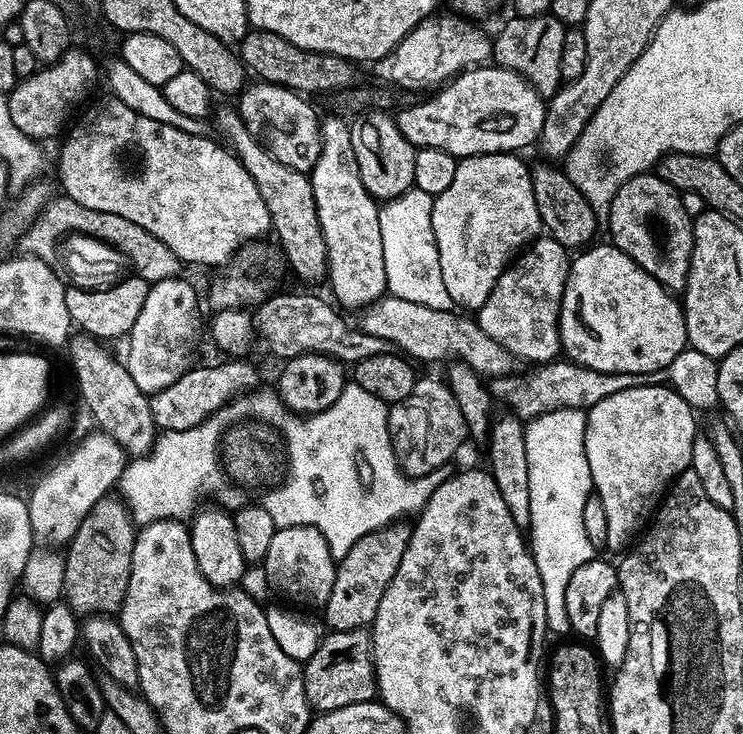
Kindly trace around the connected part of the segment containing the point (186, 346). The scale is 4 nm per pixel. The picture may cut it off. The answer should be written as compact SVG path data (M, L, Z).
M184 276L162 279L149 285L145 305L126 338L127 373L143 393L151 396L166 389L182 374L195 367L200 338L200 306L195 288Z

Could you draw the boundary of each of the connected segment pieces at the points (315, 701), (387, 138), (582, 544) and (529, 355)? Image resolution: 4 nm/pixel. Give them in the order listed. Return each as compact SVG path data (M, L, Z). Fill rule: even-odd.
M363 628L349 632L329 631L313 656L303 665L303 670L304 693L308 699L308 706L317 713L342 710L342 706L354 706L377 699L376 668L372 665L372 637Z
M364 110L350 124L350 142L354 145L354 158L358 158L358 174L362 178L362 186L377 202L387 202L398 198L414 186L414 158L416 150L406 138L402 138L402 130L398 130L395 119L384 112Z
M562 408L550 410L527 421L526 462L530 465L530 551L538 566L538 574L542 574L542 594L546 594L546 622L548 632L564 636L572 632L570 618L566 618L566 586L574 570L594 559L594 549L590 538L586 538L586 526L582 526L582 510L588 497L593 495L590 464L586 462L584 434L586 432L586 415L579 408Z
M537 238L533 240L527 250L521 251L512 260L509 267L504 269L498 278L494 290L490 290L490 298L478 309L478 323L494 342L498 342L506 350L512 352L513 357L528 362L551 362L561 355L560 347L560 303L564 293L564 283L568 277L570 263L569 249L562 247L557 240L551 238Z

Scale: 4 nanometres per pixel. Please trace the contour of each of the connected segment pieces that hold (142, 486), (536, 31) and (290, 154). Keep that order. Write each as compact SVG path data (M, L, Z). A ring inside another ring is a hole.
M348 382L345 383L342 394L338 398L338 402L334 402L334 406L321 412L313 412L311 416L301 416L298 412L291 412L283 404L280 400L279 391L272 389L271 392L270 389L260 386L237 396L229 404L223 404L210 418L198 422L198 426L190 426L190 430L161 431L157 435L156 441L152 443L151 450L145 456L129 459L123 474L120 475L118 492L124 503L128 505L128 511L131 512L133 521L137 525L143 526L152 524L156 520L187 521L197 511L198 505L196 503L199 502L200 496L204 495L213 496L216 499L213 501L225 510L243 508L244 505L253 503L259 497L256 495L264 488L262 503L266 514L270 514L270 518L274 518L277 528L314 526L326 538L332 556L339 558L350 550L350 546L354 546L354 542L358 542L358 538L362 538L379 528L386 528L393 521L400 522L408 518L404 516L410 515L409 517L411 517L413 514L419 513L430 498L430 494L434 494L436 487L454 472L451 463L444 464L438 470L425 476L408 476L405 472L400 471L400 465L397 464L396 455L392 449L392 439L388 433L388 409L389 405L383 404L378 398L374 398L374 394L362 390L362 386L358 386L355 382Z
M551 14L538 17L513 15L511 19L501 26L500 33L495 34L492 41L491 59L501 68L514 70L514 74L521 76L539 96L545 98L552 97L560 89L562 83L560 79L560 75L562 74L562 42L564 41L566 25L558 22L558 18L554 18Z
M252 82L239 93L238 100L240 117L252 137L267 152L274 154L274 158L278 158L282 166L290 166L305 174L311 173L314 162L318 162L318 154L322 150L321 117L316 116L315 110L312 109L312 104L308 101L311 99L277 84Z

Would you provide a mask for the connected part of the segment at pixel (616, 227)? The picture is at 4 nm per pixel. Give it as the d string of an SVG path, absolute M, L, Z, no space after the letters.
M652 172L631 176L620 187L618 194L614 194L606 213L606 219L608 219L608 232L612 235L609 236L611 243L615 244L618 250L634 258L634 262L638 262L638 266L642 266L646 274L653 276L669 292L683 293L687 285L687 272L691 266L693 217L686 214L682 206L682 195L674 186L670 186L670 182L662 182L662 178L658 178Z

